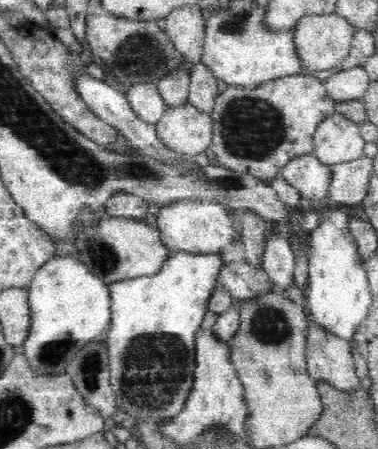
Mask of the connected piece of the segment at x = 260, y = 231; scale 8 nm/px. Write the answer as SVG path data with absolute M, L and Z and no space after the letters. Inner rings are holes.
M244 209L242 213L239 213L239 217L244 228L244 261L255 267L261 267L264 253L264 233L268 221L252 209Z

